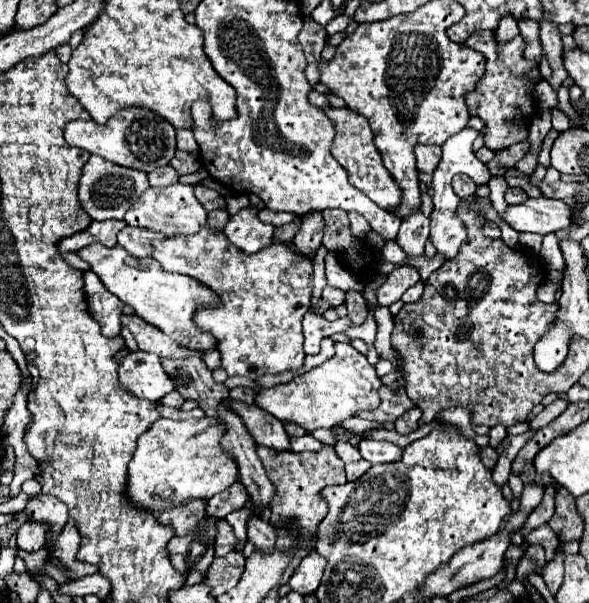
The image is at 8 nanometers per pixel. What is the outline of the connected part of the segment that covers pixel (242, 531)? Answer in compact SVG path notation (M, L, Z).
M237 509L237 511L229 513L225 518L233 527L233 533L237 535L239 551L245 547L245 541L247 541L247 517L249 517L249 513L245 509Z

